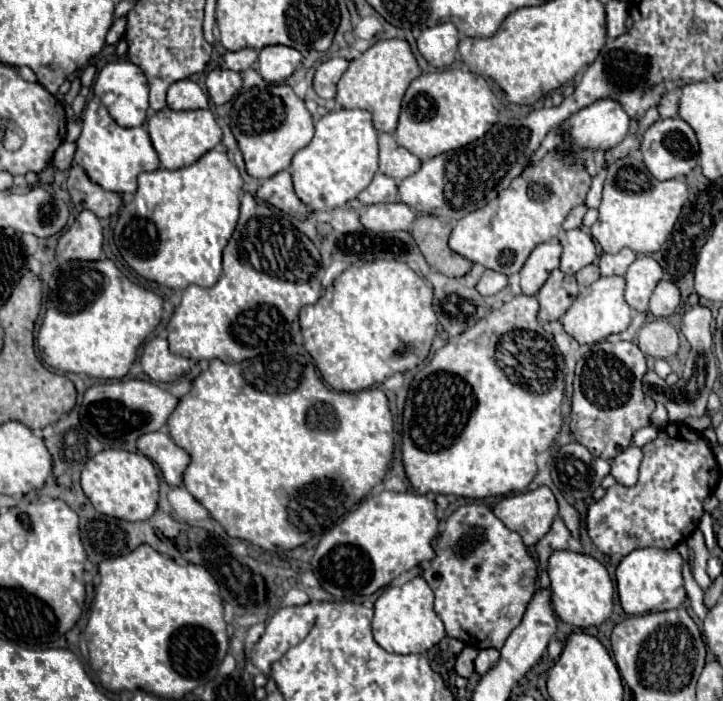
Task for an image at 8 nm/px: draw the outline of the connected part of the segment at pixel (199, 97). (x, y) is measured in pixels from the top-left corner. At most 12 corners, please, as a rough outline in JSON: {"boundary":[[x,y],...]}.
{"boundary":[[192,80],[168,88],[168,108],[208,108],[206,92]]}

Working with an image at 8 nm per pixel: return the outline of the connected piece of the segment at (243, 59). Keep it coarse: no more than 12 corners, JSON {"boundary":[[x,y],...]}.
{"boundary":[[256,50],[226,52],[222,68],[244,72],[258,60]]}

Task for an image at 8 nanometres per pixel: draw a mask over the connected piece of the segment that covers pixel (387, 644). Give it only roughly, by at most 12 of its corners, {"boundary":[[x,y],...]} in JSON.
{"boundary":[[422,576],[374,602],[386,652],[426,652],[446,636]]}

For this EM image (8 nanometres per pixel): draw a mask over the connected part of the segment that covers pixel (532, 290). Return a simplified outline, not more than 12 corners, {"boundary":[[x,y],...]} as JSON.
{"boundary":[[556,238],[532,250],[520,270],[524,294],[536,294],[558,268]]}

